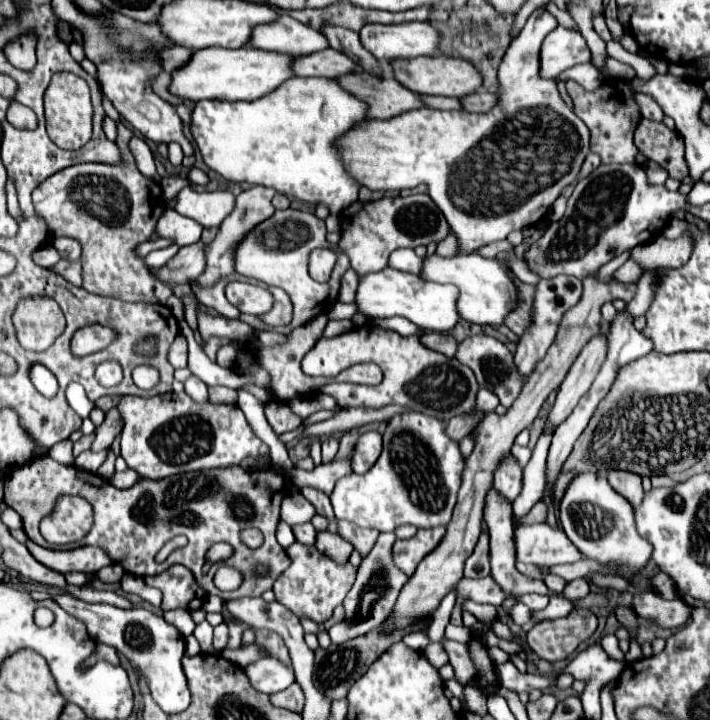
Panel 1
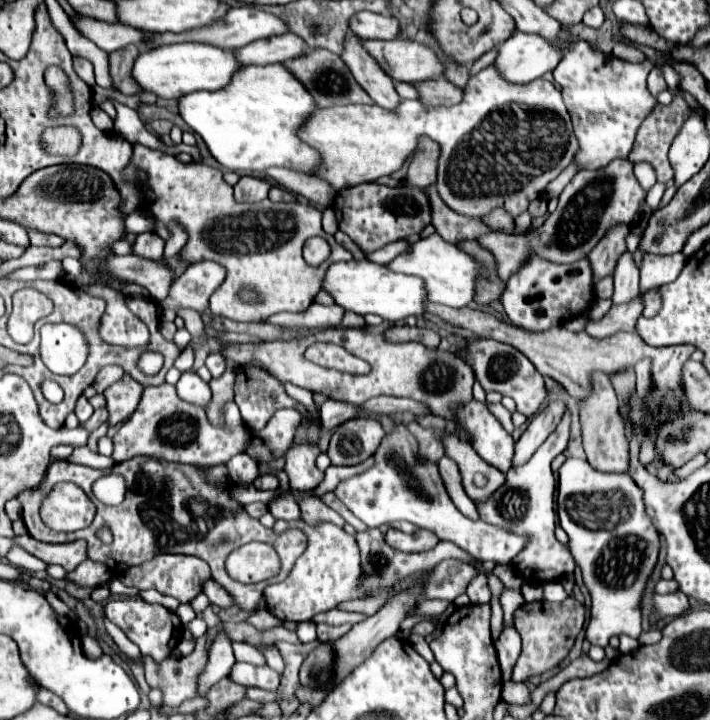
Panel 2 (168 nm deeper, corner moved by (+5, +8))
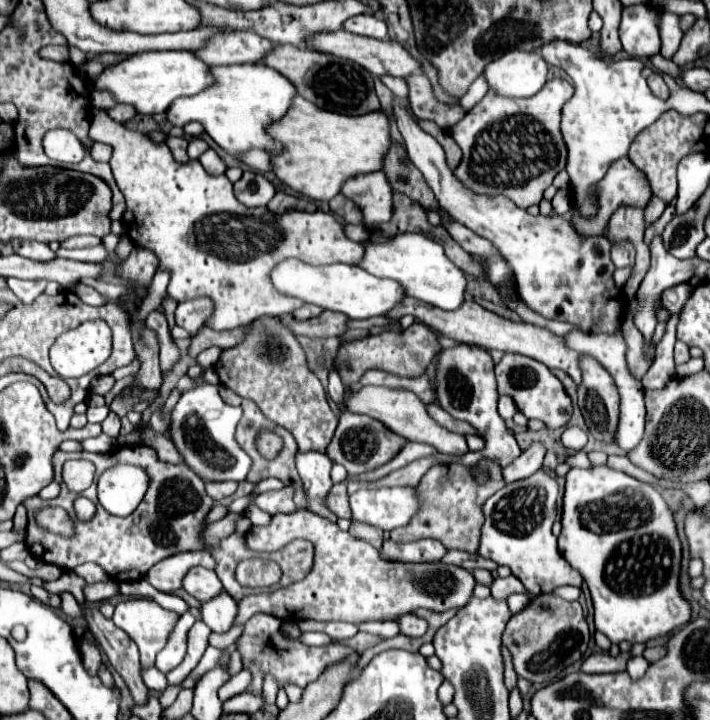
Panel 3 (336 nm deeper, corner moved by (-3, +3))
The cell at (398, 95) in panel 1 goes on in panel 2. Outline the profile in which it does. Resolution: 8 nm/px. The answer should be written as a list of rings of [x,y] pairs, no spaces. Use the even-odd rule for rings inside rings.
[[[321,47],[309,49],[301,57],[287,59],[287,63],[283,63],[283,65],[305,85],[305,89],[313,95],[313,101],[317,107],[335,107],[335,105],[351,105],[351,103],[373,105],[373,99],[355,81],[355,77],[351,75],[351,71],[343,63],[343,59],[339,59],[339,55],[335,55],[327,49],[321,49]]]

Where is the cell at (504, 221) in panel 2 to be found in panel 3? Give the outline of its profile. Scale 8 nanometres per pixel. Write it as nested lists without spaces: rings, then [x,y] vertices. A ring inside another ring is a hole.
[[[393,96],[391,106],[393,106],[393,118],[395,118],[397,128],[405,140],[405,146],[407,146],[407,156],[423,172],[423,176],[425,176],[427,184],[431,186],[431,190],[435,192],[435,198],[439,200],[441,208],[447,208],[447,212],[457,222],[465,224],[467,228],[471,228],[473,232],[491,240],[497,246],[497,250],[503,254],[503,258],[507,260],[507,264],[511,266],[511,270],[515,274],[517,294],[527,304],[527,308],[531,308],[533,312],[537,312],[539,316],[543,316],[547,320],[571,322],[571,324],[581,326],[583,332],[593,332],[593,334],[613,332],[619,326],[621,310],[623,310],[623,300],[619,300],[619,298],[623,298],[623,292],[617,290],[617,286],[613,282],[615,266],[611,262],[611,248],[609,248],[607,236],[591,236],[591,238],[583,240],[571,228],[569,218],[565,218],[565,216],[557,216],[557,214],[553,214],[553,216],[531,216],[527,210],[517,208],[505,196],[489,198],[489,196],[473,194],[463,184],[459,184],[459,180],[449,170],[441,144],[433,136],[429,136],[427,132],[423,132],[419,128],[417,120],[407,110],[407,100]]]

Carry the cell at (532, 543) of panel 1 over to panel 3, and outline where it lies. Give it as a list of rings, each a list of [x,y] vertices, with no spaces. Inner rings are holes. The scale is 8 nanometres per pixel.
[[[415,486],[371,488],[357,490],[349,496],[353,520],[377,526],[381,530],[395,530],[407,526],[419,512],[419,496]]]

